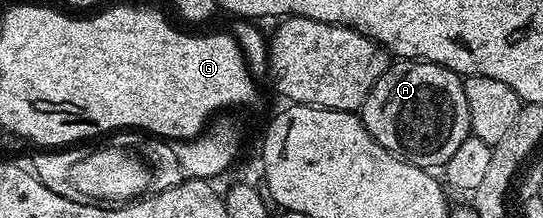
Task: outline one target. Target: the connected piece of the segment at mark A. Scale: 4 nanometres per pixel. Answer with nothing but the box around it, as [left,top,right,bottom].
[361,60,471,168]

